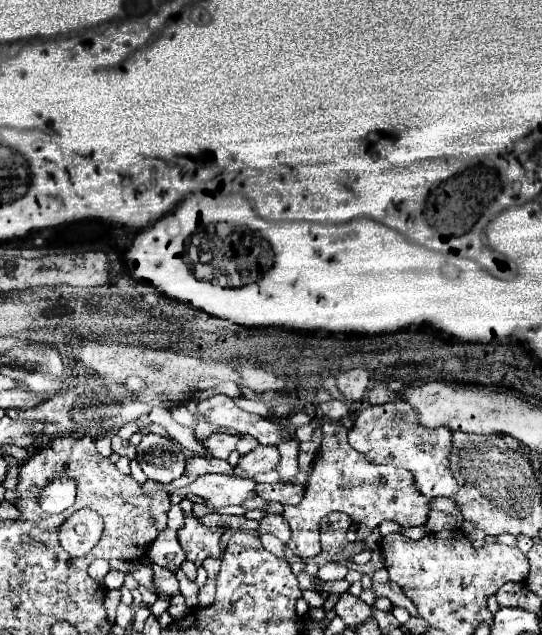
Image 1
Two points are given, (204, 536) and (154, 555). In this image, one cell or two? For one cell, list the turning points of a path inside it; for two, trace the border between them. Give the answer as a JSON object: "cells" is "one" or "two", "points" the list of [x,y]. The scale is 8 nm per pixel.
{"cells":"two","points":[[185,513],[183,525],[178,529],[178,541],[180,541],[187,560]]}

